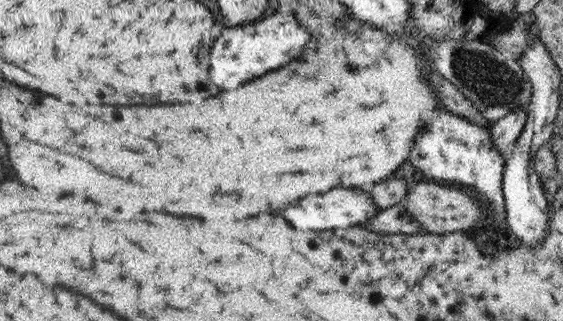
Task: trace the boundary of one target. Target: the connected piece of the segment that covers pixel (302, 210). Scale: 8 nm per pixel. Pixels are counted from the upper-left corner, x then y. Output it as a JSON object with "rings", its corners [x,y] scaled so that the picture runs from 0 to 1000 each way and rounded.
{"rings":[[[588,589],[574,607],[545,607],[538,620],[531,620],[528,632],[506,645],[499,657],[499,676],[517,695],[524,713],[597,713],[623,704],[643,704],[643,698],[659,676],[668,676],[673,654],[655,620],[655,607],[648,607],[638,589]]]}

